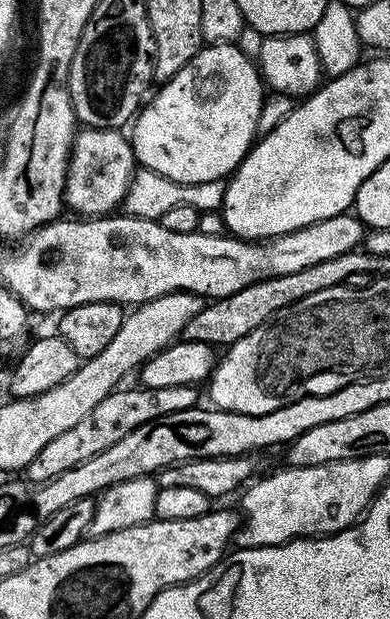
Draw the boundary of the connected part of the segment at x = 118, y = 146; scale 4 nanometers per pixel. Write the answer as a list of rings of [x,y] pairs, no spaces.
[[[88,127],[74,136],[70,164],[66,174],[65,206],[78,217],[101,217],[117,212],[126,202],[130,182],[134,179],[136,160],[130,140],[121,130]]]

